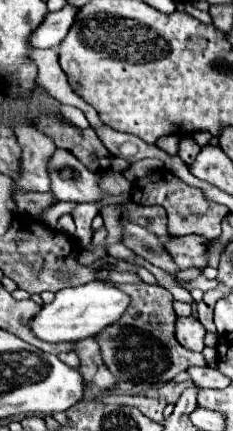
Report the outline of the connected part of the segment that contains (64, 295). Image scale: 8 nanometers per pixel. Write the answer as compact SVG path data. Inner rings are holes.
M92 281L80 287L66 287L56 293L56 299L42 307L42 311L32 319L30 327L38 339L48 343L60 341L80 341L92 335L98 335L108 325L114 325L130 305L130 295L126 295L116 285L102 281Z

